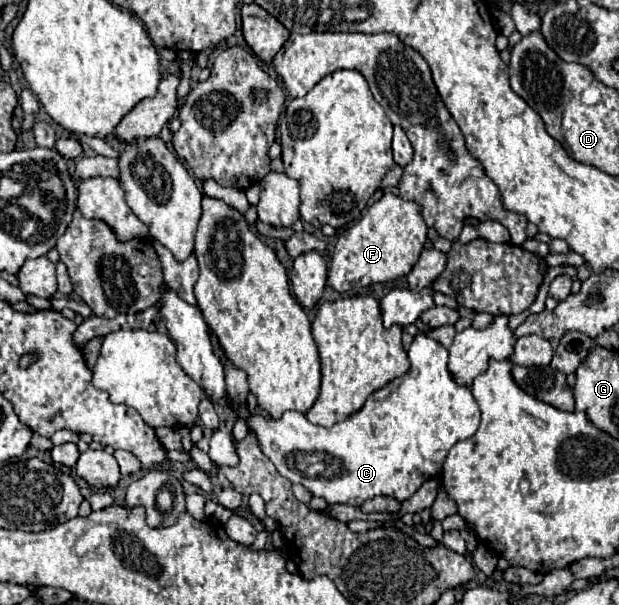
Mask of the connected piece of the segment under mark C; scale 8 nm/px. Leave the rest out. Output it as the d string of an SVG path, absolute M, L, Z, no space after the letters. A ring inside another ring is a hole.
M418 334L412 346L408 348L408 358L412 366L404 376L376 390L372 396L368 396L366 404L358 412L334 424L332 428L316 426L308 422L302 412L294 410L288 410L280 420L250 416L246 408L238 408L236 412L240 418L248 420L250 430L254 430L254 434L258 436L262 452L274 462L278 472L292 484L302 484L314 496L324 498L328 506L336 502L348 506L362 506L362 502L376 496L388 496L398 502L404 502L412 498L426 480L436 478L440 474L448 450L456 442L474 436L480 424L480 408L470 388L458 384L452 372L448 370L448 350L442 344L434 342L424 334Z

